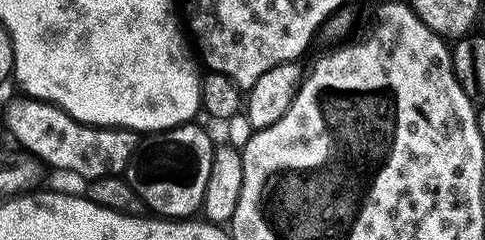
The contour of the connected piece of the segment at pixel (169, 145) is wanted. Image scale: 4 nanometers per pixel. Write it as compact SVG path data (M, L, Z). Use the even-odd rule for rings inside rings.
M185 125L153 134L132 161L131 182L153 216L169 221L192 221L203 212L218 147L196 126Z

